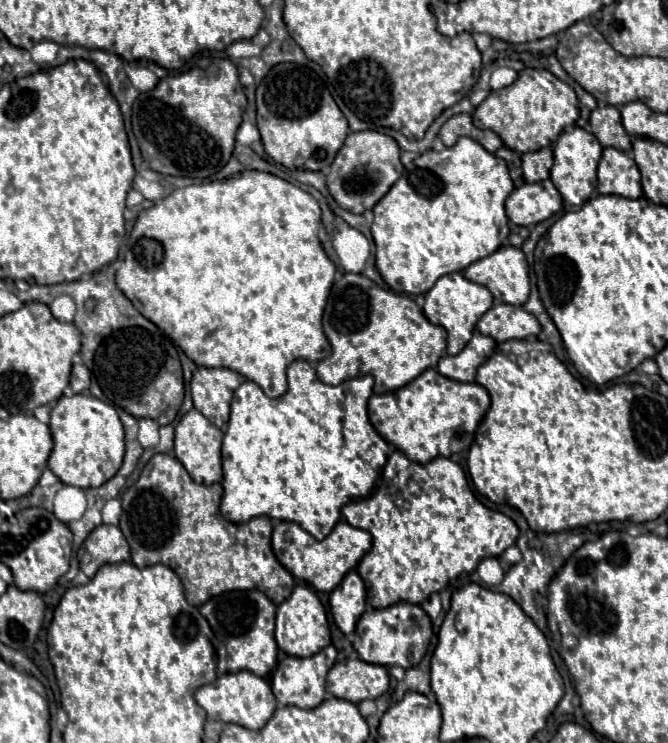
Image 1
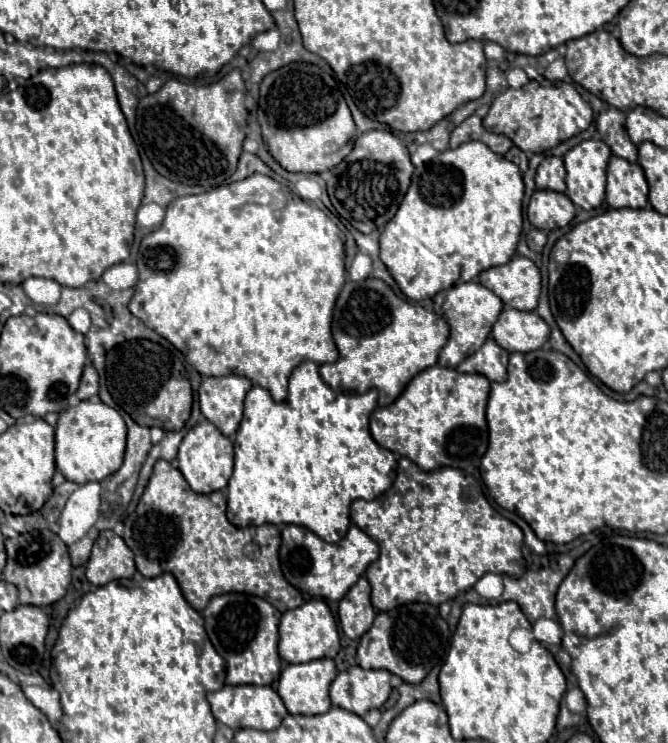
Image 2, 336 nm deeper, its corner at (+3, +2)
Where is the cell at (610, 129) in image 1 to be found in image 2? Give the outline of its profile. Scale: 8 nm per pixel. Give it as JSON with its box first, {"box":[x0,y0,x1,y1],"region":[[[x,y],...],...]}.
{"box":[596,108,638,162],"region":[[[608,108],[608,110],[600,112],[600,116],[596,118],[596,130],[598,130],[600,138],[610,146],[612,154],[616,154],[628,162],[636,162],[638,148],[630,142],[624,122],[626,122],[626,114],[622,110]]]}

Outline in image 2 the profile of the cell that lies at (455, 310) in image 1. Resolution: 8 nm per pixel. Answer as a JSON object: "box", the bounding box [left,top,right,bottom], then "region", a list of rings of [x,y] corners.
{"box":[434,280,504,368],"region":[[[474,280],[464,282],[464,284],[454,284],[452,288],[440,290],[434,296],[434,312],[448,322],[450,338],[448,338],[448,344],[440,350],[438,364],[456,368],[466,356],[474,354],[474,350],[478,350],[484,344],[484,340],[490,336],[490,330],[492,330],[502,306],[504,306],[502,300],[492,290],[488,290],[486,286],[482,286],[480,282],[474,282]]]}

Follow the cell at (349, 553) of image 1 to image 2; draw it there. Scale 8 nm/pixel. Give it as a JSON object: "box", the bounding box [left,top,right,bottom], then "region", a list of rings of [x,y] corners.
{"box":[280,524,378,600],"region":[[[288,524],[282,528],[280,564],[284,578],[294,588],[314,598],[342,600],[344,594],[350,590],[350,586],[354,586],[354,582],[366,572],[368,564],[372,564],[376,558],[378,558],[378,544],[354,524],[350,526],[348,534],[336,544],[324,542],[304,526]]]}

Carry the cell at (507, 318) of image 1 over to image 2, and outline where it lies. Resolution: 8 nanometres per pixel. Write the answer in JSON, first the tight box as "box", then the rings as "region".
{"box":[492,308,550,352],"region":[[[504,308],[492,328],[492,338],[508,352],[538,350],[550,336],[548,324],[534,312]]]}

